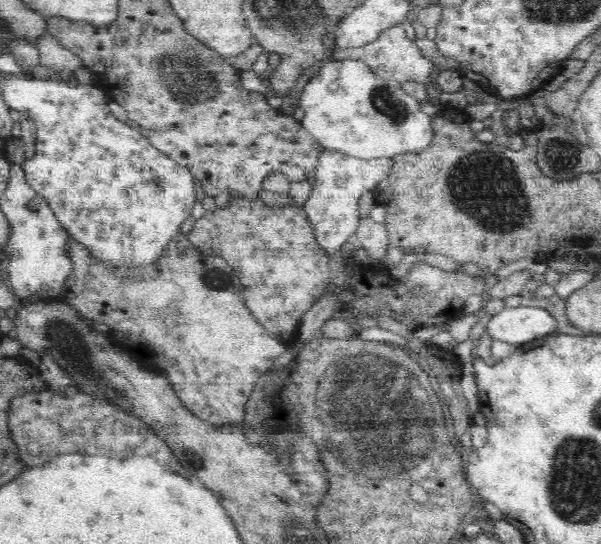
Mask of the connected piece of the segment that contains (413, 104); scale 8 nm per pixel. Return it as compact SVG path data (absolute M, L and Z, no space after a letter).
M324 58L318 74L307 82L297 98L301 125L326 149L343 152L354 158L393 158L404 152L422 152L434 138L432 117L422 112L418 100L406 94L399 84L388 83L376 76L361 60L328 61Z

